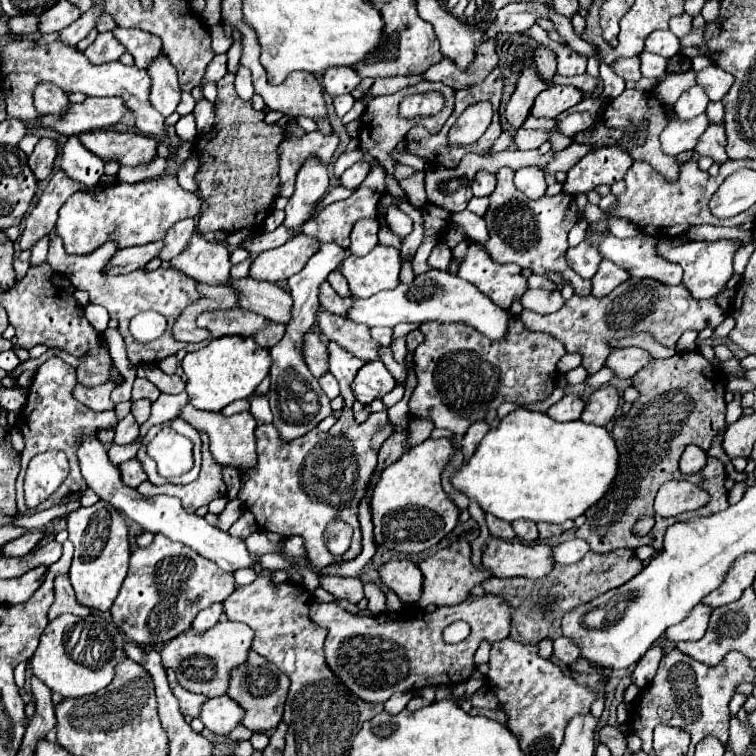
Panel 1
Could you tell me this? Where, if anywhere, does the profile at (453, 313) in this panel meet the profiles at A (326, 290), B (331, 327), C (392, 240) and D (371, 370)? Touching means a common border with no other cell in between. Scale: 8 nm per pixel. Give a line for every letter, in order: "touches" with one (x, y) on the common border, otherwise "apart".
A: touches (350, 307)
B: touches (357, 322)
C: apart
D: apart

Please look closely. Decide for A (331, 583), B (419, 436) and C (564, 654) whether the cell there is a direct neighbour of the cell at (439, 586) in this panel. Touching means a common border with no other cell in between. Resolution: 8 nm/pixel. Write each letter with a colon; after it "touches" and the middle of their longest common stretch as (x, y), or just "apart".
A: apart
B: apart
C: apart

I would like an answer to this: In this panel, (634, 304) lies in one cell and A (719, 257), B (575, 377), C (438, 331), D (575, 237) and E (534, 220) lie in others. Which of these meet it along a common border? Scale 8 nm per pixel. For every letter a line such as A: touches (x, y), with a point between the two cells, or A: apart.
A: touches (694, 297)
B: touches (585, 369)
C: touches (544, 332)
D: apart
E: touches (583, 295)

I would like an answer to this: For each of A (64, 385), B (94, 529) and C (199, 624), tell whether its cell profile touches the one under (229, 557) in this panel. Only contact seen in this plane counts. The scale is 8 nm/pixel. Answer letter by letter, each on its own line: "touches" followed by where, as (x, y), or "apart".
A: touches (77, 457)
B: touches (114, 507)
C: apart

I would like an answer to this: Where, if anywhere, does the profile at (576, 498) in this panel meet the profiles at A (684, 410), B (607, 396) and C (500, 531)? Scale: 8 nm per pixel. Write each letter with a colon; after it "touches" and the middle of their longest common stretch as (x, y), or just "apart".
A: touches (615, 476)
B: touches (592, 423)
C: touches (498, 517)

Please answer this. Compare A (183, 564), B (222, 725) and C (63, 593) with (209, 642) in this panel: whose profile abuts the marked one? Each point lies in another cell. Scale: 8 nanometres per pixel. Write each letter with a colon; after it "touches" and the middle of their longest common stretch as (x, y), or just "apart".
A: touches (174, 637)
B: touches (216, 695)
C: apart

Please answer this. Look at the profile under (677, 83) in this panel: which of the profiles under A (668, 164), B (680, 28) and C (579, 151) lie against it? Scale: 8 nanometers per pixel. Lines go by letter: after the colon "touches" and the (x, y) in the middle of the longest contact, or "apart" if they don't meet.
A: touches (657, 97)
B: apart
C: apart

